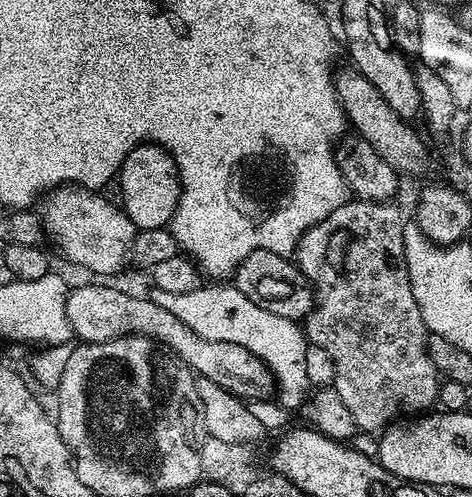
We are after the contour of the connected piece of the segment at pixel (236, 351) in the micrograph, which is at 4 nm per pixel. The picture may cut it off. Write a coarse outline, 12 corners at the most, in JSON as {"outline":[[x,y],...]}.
{"outline":[[79,285],[65,315],[80,342],[151,337],[242,399],[272,396],[245,347],[202,338],[172,312],[107,285]]}

